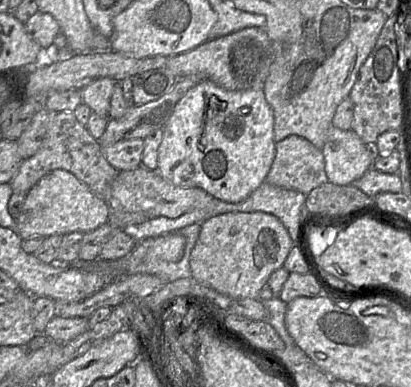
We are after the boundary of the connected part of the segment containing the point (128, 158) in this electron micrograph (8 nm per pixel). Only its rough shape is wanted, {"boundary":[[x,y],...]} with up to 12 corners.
{"boundary":[[144,139],[121,140],[102,149],[117,170],[141,166]]}

